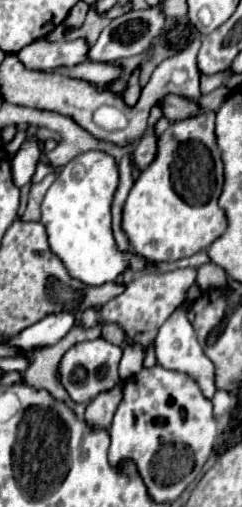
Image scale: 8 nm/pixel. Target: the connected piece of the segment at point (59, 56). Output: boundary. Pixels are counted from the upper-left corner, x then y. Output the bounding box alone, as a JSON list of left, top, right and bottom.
[17,39,87,71]

